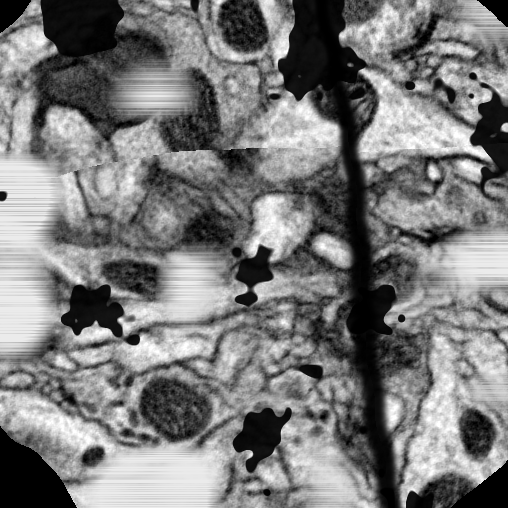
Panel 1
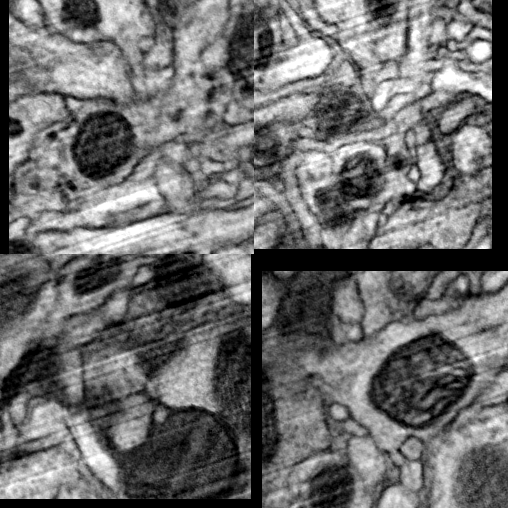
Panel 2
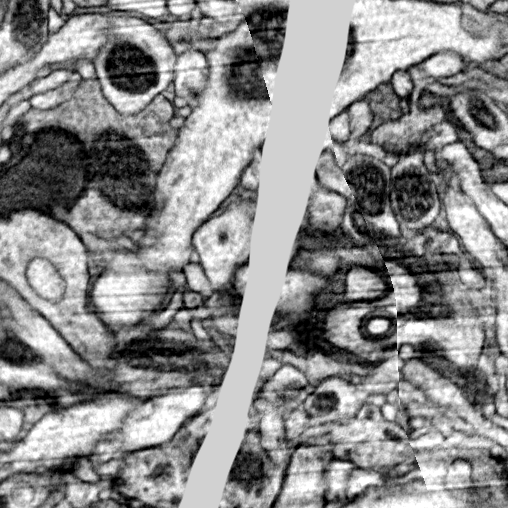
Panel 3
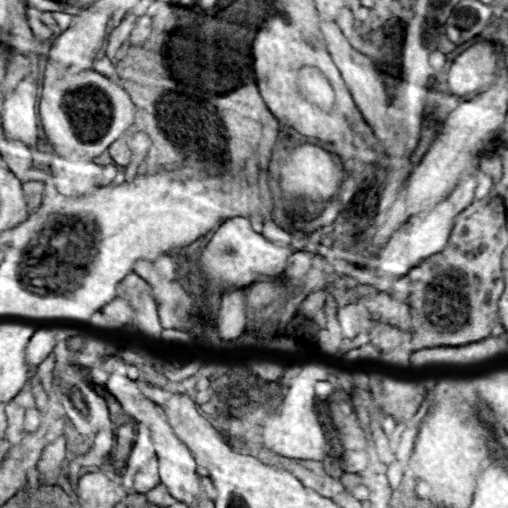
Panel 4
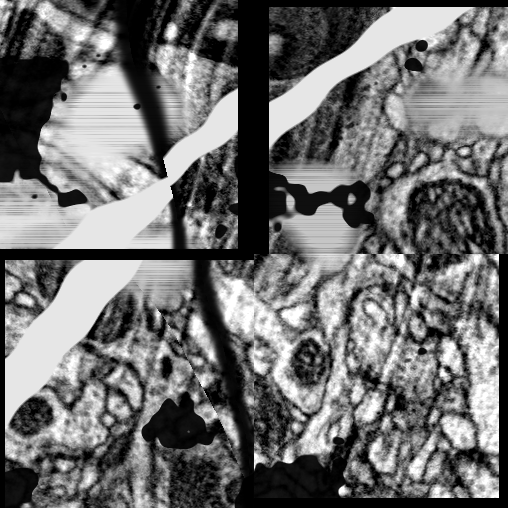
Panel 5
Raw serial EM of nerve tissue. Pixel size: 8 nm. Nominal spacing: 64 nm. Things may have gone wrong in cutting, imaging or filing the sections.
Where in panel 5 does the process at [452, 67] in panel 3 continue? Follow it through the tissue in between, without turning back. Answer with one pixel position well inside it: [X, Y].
[450, 356]

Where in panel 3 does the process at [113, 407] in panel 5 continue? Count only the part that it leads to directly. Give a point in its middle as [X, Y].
[361, 480]

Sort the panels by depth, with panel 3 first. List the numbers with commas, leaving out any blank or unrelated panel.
3, 4, 1, 2, 5

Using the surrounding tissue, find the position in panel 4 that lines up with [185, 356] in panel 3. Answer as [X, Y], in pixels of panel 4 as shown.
[355, 247]

